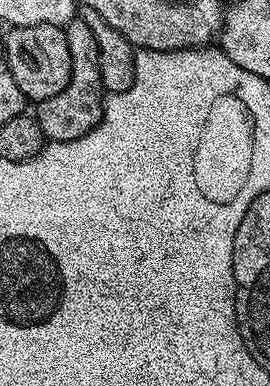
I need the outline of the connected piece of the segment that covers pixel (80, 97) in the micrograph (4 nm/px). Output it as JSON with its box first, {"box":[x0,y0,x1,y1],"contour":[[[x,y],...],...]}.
{"box":[34,45,102,144],"contour":[[[97,45],[91,48],[71,49],[72,77],[68,79],[68,85],[50,98],[39,101],[35,105],[34,119],[43,134],[45,141],[61,144],[67,140],[78,138],[86,134],[95,126],[102,115],[102,87],[100,72],[97,68]]]}

